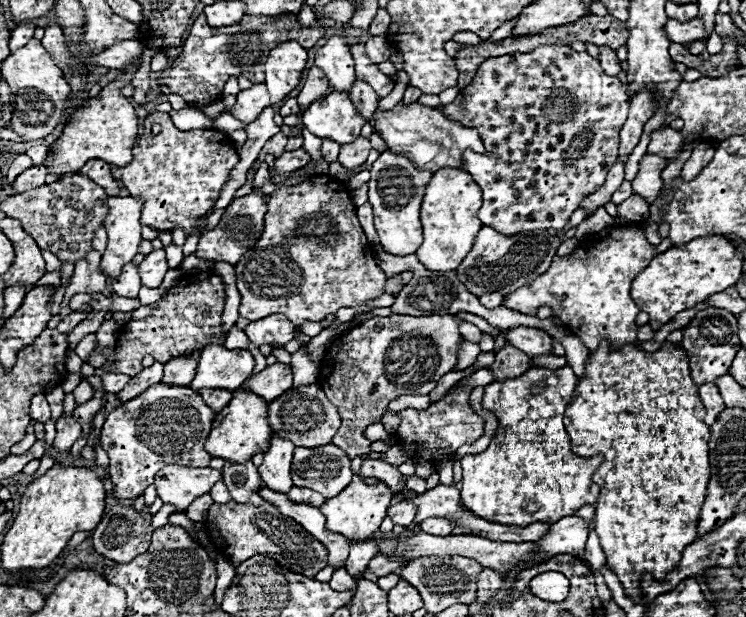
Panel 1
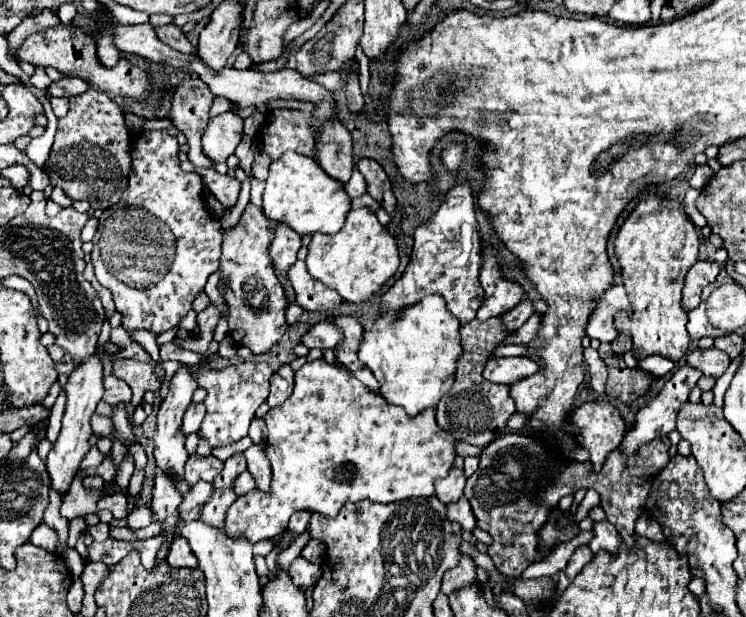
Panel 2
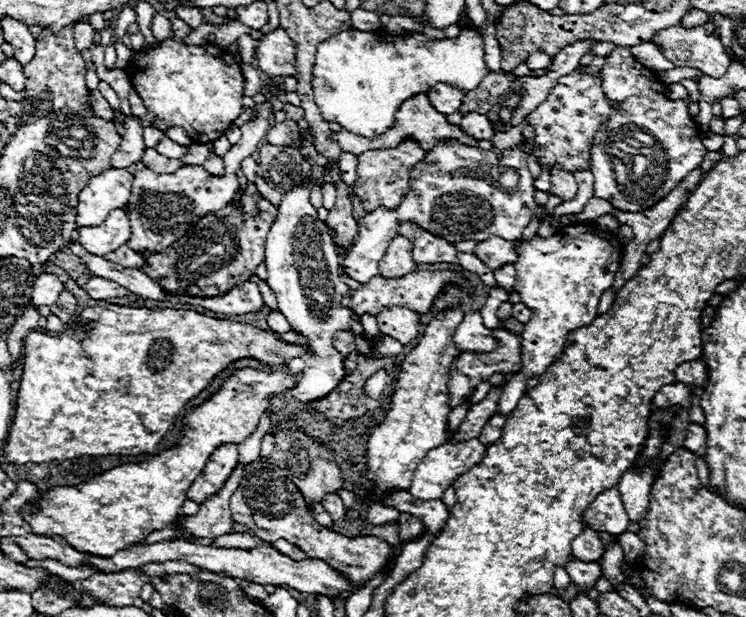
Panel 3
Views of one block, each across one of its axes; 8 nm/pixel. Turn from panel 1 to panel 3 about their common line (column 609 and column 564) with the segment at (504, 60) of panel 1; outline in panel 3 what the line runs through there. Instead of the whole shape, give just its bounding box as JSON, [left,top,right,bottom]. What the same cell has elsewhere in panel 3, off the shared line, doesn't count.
[522,66,612,174]

